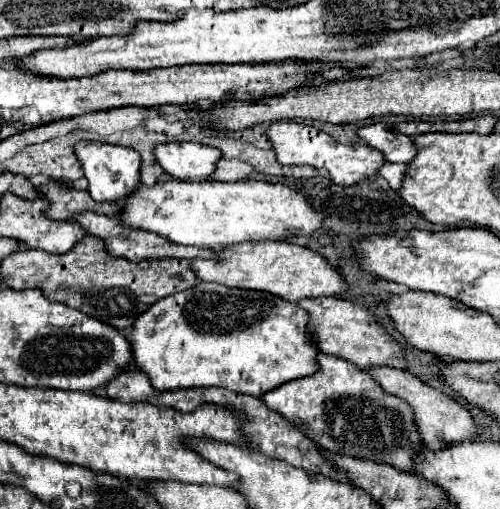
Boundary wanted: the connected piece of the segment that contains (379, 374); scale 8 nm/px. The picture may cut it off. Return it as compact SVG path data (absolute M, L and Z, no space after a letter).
M372 367L368 369L368 375L390 395L396 395L398 399L406 401L412 409L412 417L414 423L418 427L420 437L424 439L424 443L428 443L428 447L432 449L440 449L444 443L448 441L472 441L476 439L476 423L472 419L472 415L468 413L468 409L464 409L460 403L456 403L452 397L442 395L440 391L428 387L426 383L422 383L418 377L406 373L404 369L396 369L396 367Z

